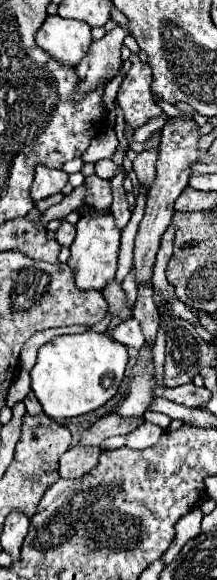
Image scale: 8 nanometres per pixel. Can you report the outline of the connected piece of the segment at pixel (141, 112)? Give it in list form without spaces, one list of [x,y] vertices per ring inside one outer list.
[[[132,54],[130,62],[132,62],[132,68],[122,80],[122,86],[116,96],[116,104],[122,108],[126,124],[132,130],[138,130],[150,118],[158,118],[164,112],[150,94],[150,82],[152,82],[150,66],[140,62],[138,54]]]

